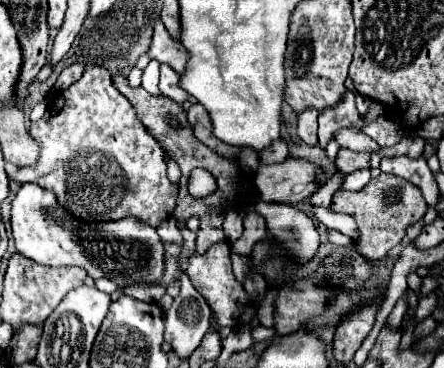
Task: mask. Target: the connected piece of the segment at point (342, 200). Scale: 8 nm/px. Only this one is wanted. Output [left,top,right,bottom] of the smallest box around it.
[330,173,428,261]

